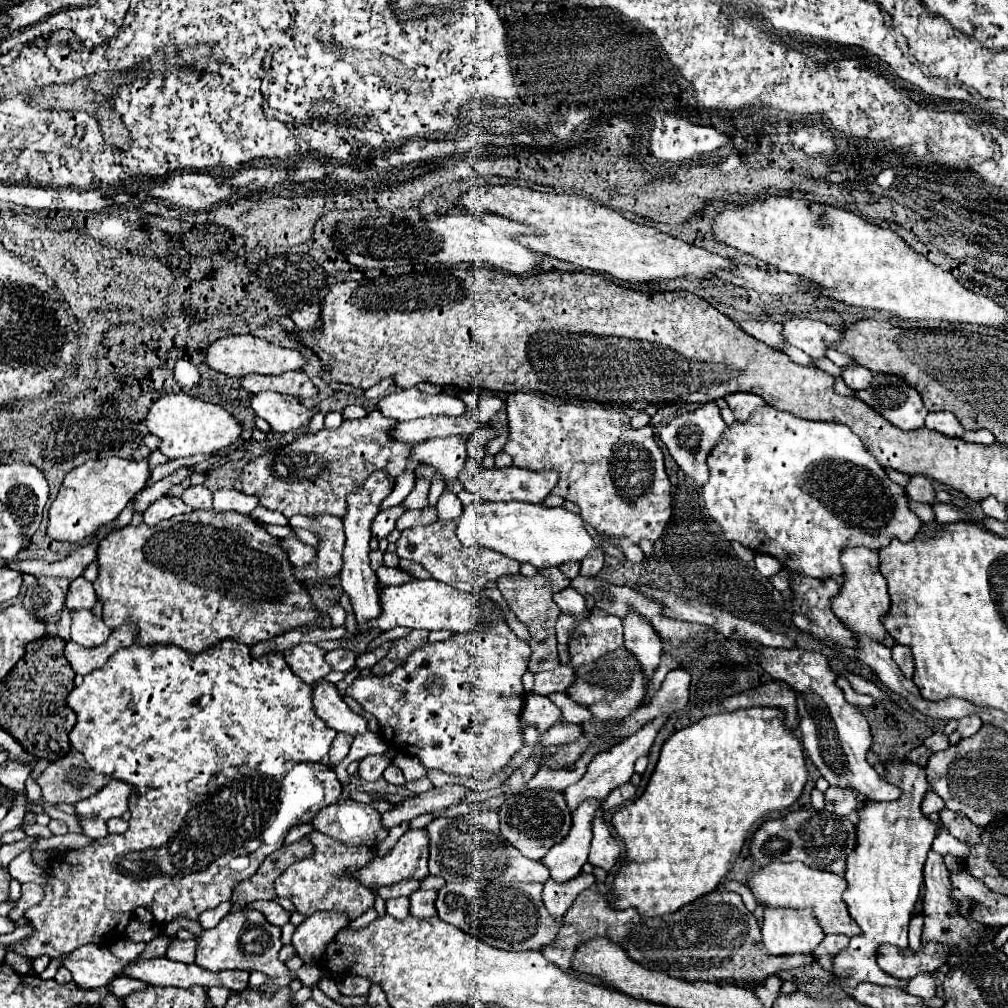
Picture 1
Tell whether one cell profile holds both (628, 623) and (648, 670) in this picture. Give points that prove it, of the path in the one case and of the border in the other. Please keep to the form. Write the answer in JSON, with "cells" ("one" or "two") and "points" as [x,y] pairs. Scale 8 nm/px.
{"cells":"one","points":[[638,630]]}

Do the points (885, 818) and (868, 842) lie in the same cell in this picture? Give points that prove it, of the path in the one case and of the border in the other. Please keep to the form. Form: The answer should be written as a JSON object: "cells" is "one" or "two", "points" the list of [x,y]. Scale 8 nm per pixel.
{"cells":"one","points":[[877,830]]}

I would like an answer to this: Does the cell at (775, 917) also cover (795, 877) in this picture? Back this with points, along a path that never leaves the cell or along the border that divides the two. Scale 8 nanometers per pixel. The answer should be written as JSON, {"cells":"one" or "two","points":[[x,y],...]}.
{"cells":"two","points":[[765,907],[782,909],[811,909],[813,911],[813,914],[816,916],[817,922],[819,923],[821,930],[823,930],[823,932],[826,935]]}

